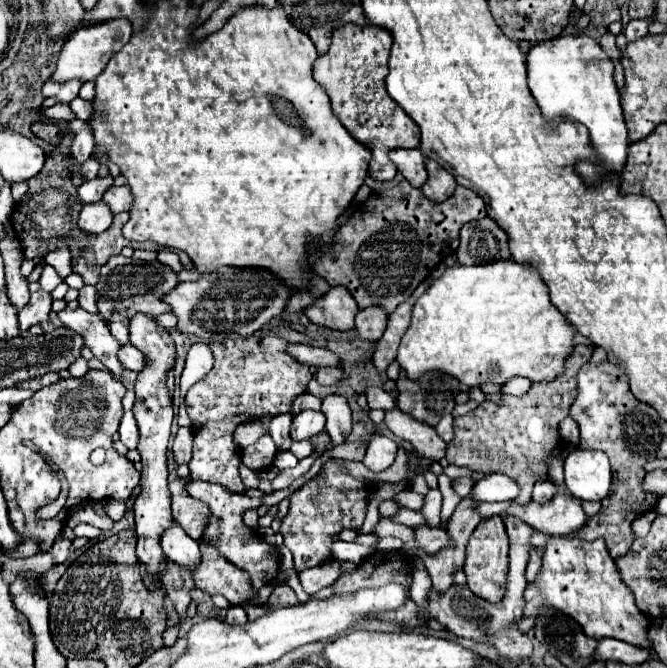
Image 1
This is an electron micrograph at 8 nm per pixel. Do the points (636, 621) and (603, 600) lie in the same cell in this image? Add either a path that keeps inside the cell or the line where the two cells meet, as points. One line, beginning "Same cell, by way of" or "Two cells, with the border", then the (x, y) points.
Same cell, by way of (621, 616)

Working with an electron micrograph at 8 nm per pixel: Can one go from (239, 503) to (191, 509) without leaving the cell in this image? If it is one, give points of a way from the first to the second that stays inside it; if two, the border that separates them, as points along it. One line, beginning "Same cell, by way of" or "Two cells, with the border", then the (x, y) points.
Two cells, with the border (187, 486), (190, 496), (201, 500), (210, 509), (210, 517), (206, 528), (204, 528), (201, 541)

